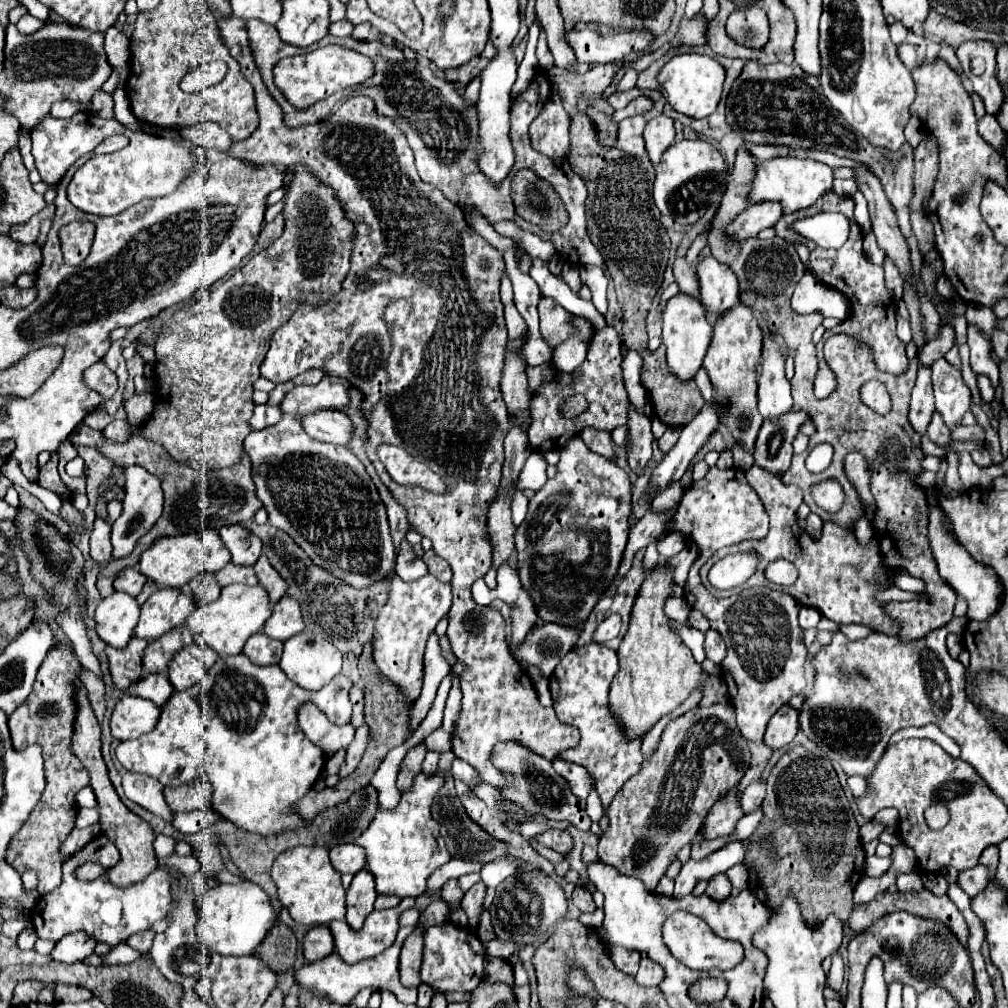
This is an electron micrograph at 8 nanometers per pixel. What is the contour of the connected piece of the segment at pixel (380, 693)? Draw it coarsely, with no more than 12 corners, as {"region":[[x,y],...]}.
{"region":[[365,645],[369,743],[357,769],[333,789],[309,791],[297,813],[313,819],[369,785],[387,751],[411,733],[409,707],[385,681]]}

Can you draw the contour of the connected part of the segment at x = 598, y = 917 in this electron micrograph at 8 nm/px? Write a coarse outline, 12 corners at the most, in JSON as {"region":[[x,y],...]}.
{"region":[[603,911],[579,915],[585,927],[597,927],[603,923]]}

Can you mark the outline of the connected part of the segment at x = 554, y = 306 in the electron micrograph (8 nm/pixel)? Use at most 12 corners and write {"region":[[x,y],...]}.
{"region":[[541,297],[541,335],[557,347],[573,331],[573,315]]}

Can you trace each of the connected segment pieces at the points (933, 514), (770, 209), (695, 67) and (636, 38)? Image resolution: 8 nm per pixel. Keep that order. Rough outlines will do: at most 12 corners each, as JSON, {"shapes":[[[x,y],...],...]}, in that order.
{"shapes":[[[929,505],[928,538],[941,579],[967,601],[967,619],[999,607],[993,569],[955,541]],[[757,203],[739,213],[725,235],[733,241],[755,237],[775,225],[779,203]],[[699,53],[657,75],[677,113],[703,119],[721,99],[725,69]],[[593,29],[565,31],[585,63],[611,63],[643,51],[651,33],[635,29],[603,37]]]}

